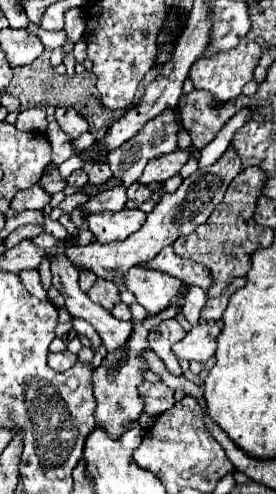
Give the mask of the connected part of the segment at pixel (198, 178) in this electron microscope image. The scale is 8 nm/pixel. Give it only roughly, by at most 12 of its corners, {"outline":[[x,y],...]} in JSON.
{"outline":[[232,145],[162,193],[124,241],[70,245],[72,263],[126,289],[124,275],[192,233],[240,173]]}

